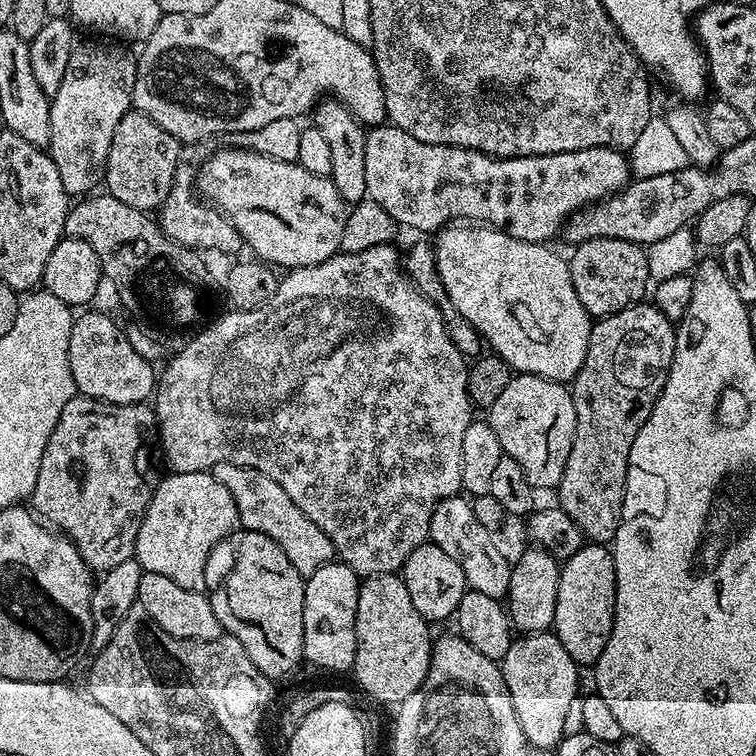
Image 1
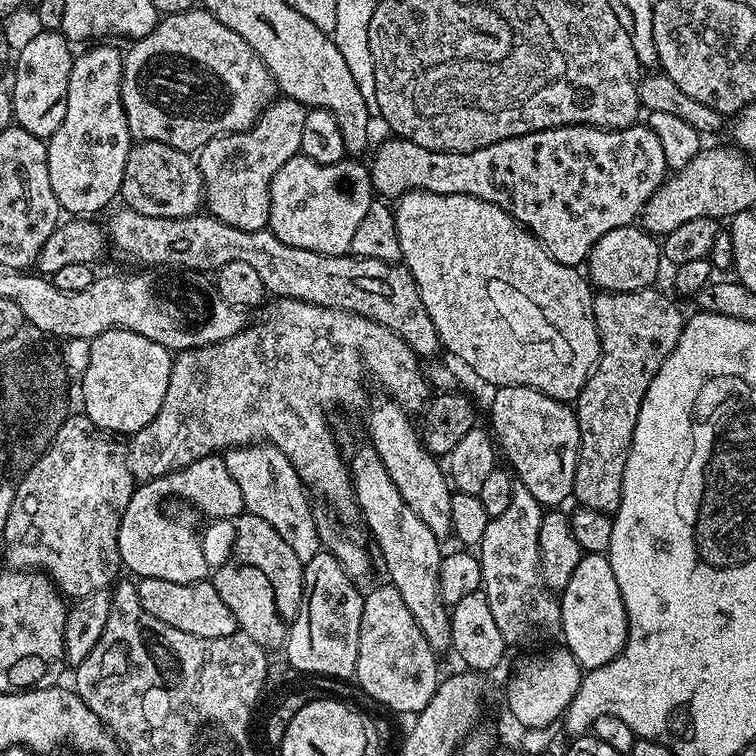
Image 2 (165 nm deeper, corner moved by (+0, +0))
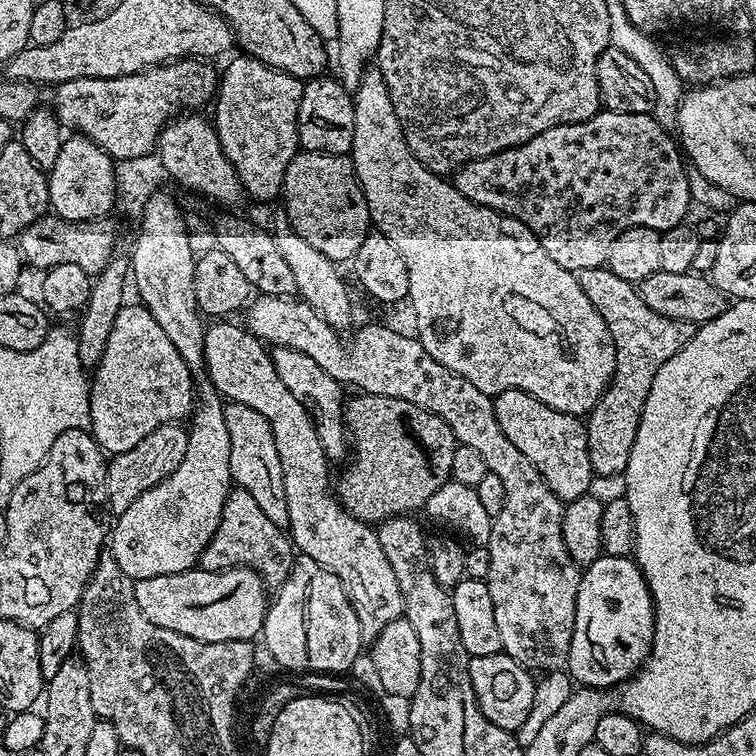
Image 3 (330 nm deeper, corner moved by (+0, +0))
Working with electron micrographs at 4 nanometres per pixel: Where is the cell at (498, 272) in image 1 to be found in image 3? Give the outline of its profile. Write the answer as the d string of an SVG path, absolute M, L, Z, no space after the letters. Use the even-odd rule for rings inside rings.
M372 66L364 73L362 82L354 94L356 105L354 106L354 142L352 143L351 158L352 165L356 171L358 182L364 191L364 197L368 203L368 219L374 225L375 231L380 232L406 258L406 270L410 274L410 290L408 291L407 303L412 304L412 312L416 315L415 335L418 337L421 346L446 370L466 378L473 386L478 386L482 394L495 398L506 390L522 390L558 410L562 414L571 416L587 417L597 402L602 398L602 394L612 382L612 376L616 372L616 343L594 302L586 298L586 293L582 291L580 277L577 273L566 270L566 266L558 266L550 254L542 246L542 242L533 234L521 220L511 220L505 217L504 213L496 212L493 208L487 208L481 204L474 203L470 198L466 198L456 189L455 183L443 175L431 172L410 150L410 146L404 137L402 122L398 122L398 114L394 110L394 102L388 93L386 82L382 78L380 69ZM444 324L456 324L449 332L444 332Z

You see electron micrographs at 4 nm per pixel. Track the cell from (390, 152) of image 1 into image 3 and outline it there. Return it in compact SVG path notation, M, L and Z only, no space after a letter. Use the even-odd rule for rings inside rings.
M601 110L582 124L559 124L534 138L530 138L525 144L519 144L517 148L507 148L494 153L493 156L478 158L472 160L469 164L462 164L455 169L454 183L456 189L466 198L473 200L474 203L493 208L496 212L502 212L505 217L512 220L521 220L539 238L546 254L550 254L550 258L554 258L554 262L558 262L558 266L566 266L566 270L578 274L582 270L605 267L608 263L610 246L614 246L614 238L618 238L618 234L622 234L627 228L646 226L647 228L653 228L655 232L662 233L674 226L685 223L686 217L684 215L687 214L688 208L693 207L690 186L688 185L688 168L682 159L682 152L677 141L673 137L672 141L668 135L670 135L669 129L663 128L656 117L647 112L626 114L625 112Z

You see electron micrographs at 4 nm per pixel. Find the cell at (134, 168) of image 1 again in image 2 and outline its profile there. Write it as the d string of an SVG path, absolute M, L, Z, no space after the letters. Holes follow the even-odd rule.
M140 140L133 143L130 154L126 158L126 170L122 174L122 186L119 194L119 199L124 200L123 203L133 212L154 218L195 216L201 211L203 198L204 179L200 177L200 166L189 153L153 140Z

